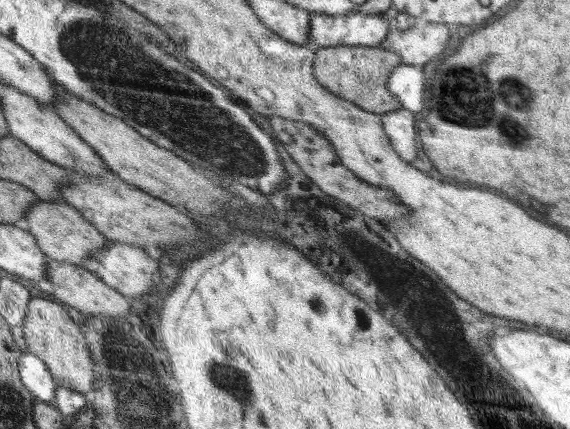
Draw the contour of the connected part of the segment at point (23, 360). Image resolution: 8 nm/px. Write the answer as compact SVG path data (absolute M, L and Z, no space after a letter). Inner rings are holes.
M22 353L19 358L19 377L35 399L44 403L54 401L56 386L50 369L39 355Z

